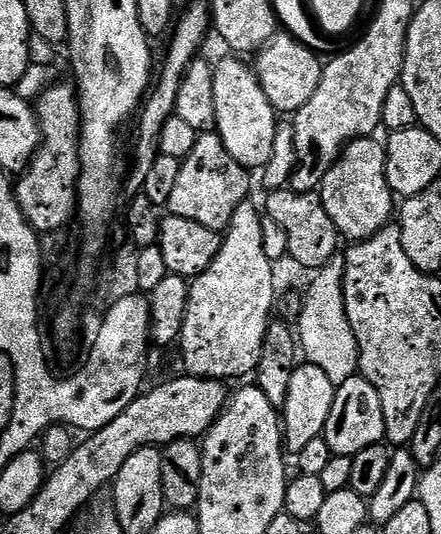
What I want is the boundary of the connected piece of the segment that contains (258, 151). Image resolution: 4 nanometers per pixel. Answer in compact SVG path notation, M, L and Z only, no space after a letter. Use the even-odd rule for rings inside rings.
M228 56L214 65L215 112L217 113L216 134L223 140L227 152L235 156L239 165L250 172L264 171L267 160L275 148L275 132L279 125L279 115L267 100L259 84L256 73L244 66L242 59Z

